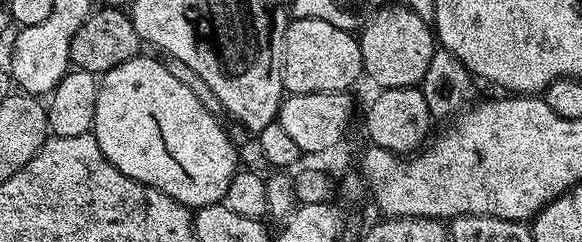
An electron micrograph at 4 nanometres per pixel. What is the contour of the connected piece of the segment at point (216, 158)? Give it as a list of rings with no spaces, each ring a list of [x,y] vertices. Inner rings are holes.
[[[141,54],[132,60],[114,66],[99,77],[98,106],[94,106],[92,132],[102,154],[122,174],[157,188],[184,204],[190,210],[199,210],[223,201],[230,178],[238,171],[238,148],[224,128],[212,117],[212,112],[167,68],[152,56]]]

